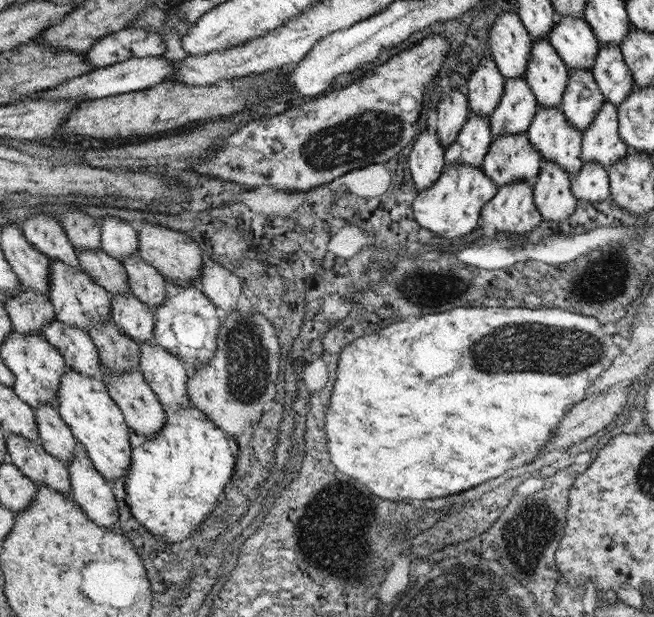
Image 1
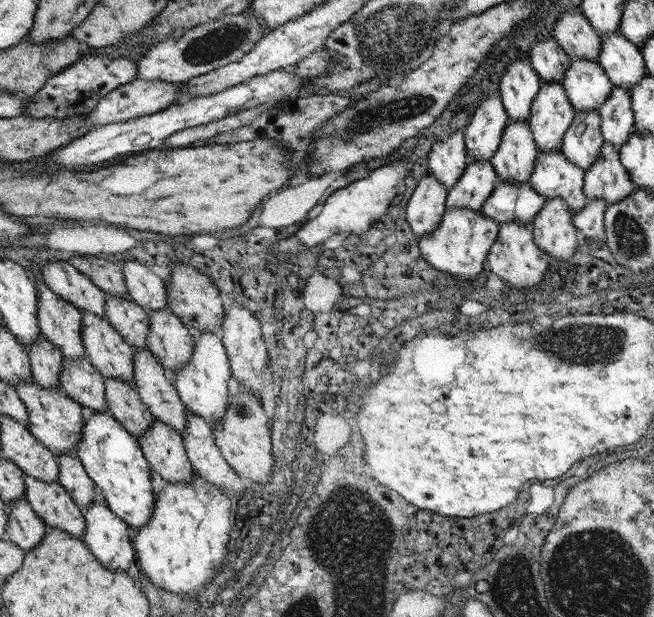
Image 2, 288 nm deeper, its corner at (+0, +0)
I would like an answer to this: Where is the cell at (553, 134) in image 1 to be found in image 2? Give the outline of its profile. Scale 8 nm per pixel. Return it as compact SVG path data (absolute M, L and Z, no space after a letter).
M539 150L529 186L545 196L545 200L563 198L571 214L581 212L587 206L587 194L583 192L585 172L569 162L559 150Z

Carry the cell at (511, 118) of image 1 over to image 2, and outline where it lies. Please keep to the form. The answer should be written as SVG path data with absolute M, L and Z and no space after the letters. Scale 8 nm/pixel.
M511 120L503 130L499 150L489 160L503 182L529 182L535 170L539 148L527 120Z

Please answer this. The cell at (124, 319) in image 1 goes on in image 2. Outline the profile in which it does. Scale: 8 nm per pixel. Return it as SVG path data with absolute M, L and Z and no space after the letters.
M135 348L135 390L161 424L175 432L185 430L185 406L181 404L171 378L147 348Z

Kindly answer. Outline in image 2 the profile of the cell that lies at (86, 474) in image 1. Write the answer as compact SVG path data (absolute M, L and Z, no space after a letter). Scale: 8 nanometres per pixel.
M103 498L83 510L85 534L81 542L95 554L95 558L107 566L107 570L129 574L129 564L137 554L129 544L127 524L111 512Z

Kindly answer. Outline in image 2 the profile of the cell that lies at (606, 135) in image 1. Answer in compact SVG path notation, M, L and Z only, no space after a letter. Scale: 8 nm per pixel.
M603 142L597 160L585 172L585 188L587 200L603 200L607 204L615 204L627 200L635 190L627 170L621 166L619 152L613 144Z

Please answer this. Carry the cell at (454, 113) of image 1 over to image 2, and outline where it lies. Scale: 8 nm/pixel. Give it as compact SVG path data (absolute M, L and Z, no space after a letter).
M457 130L449 136L447 142L437 142L427 154L429 172L439 178L439 182L449 190L455 188L459 178L467 168L467 146L463 130Z

